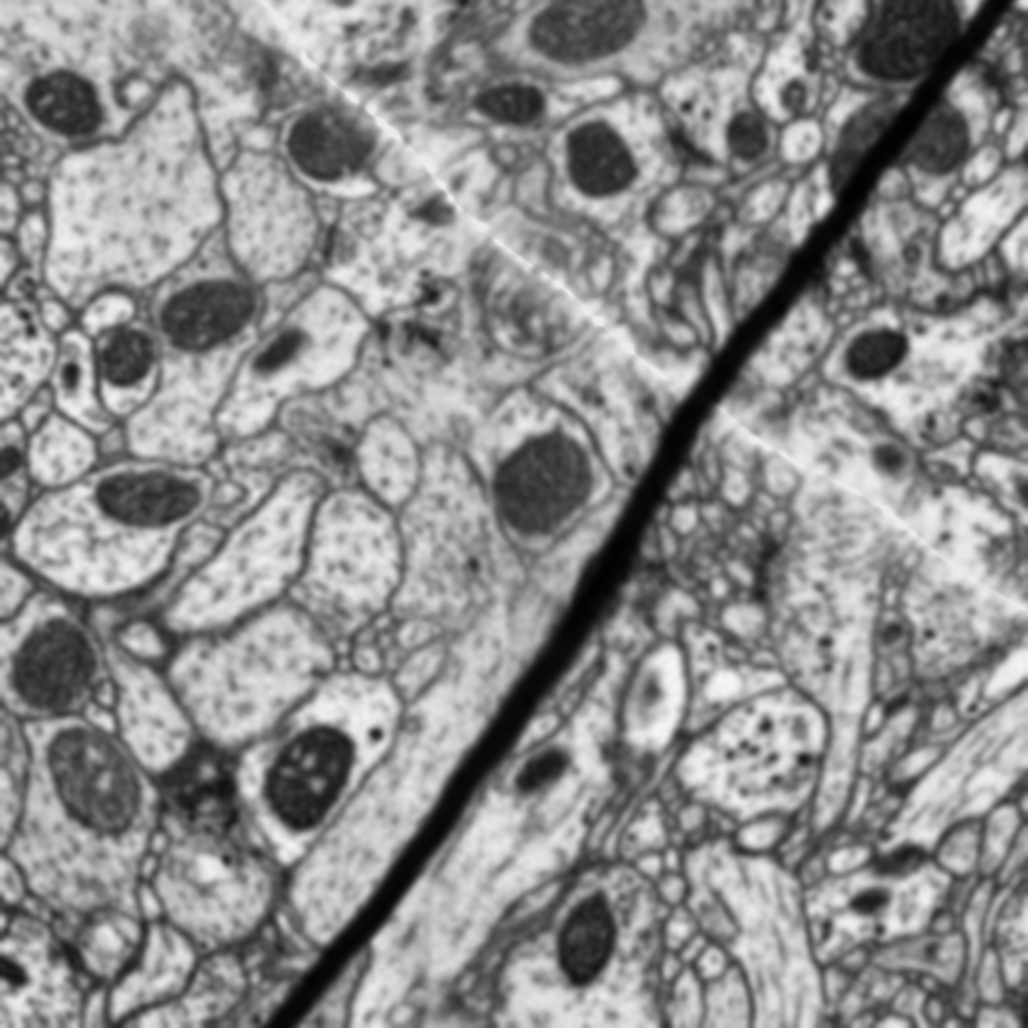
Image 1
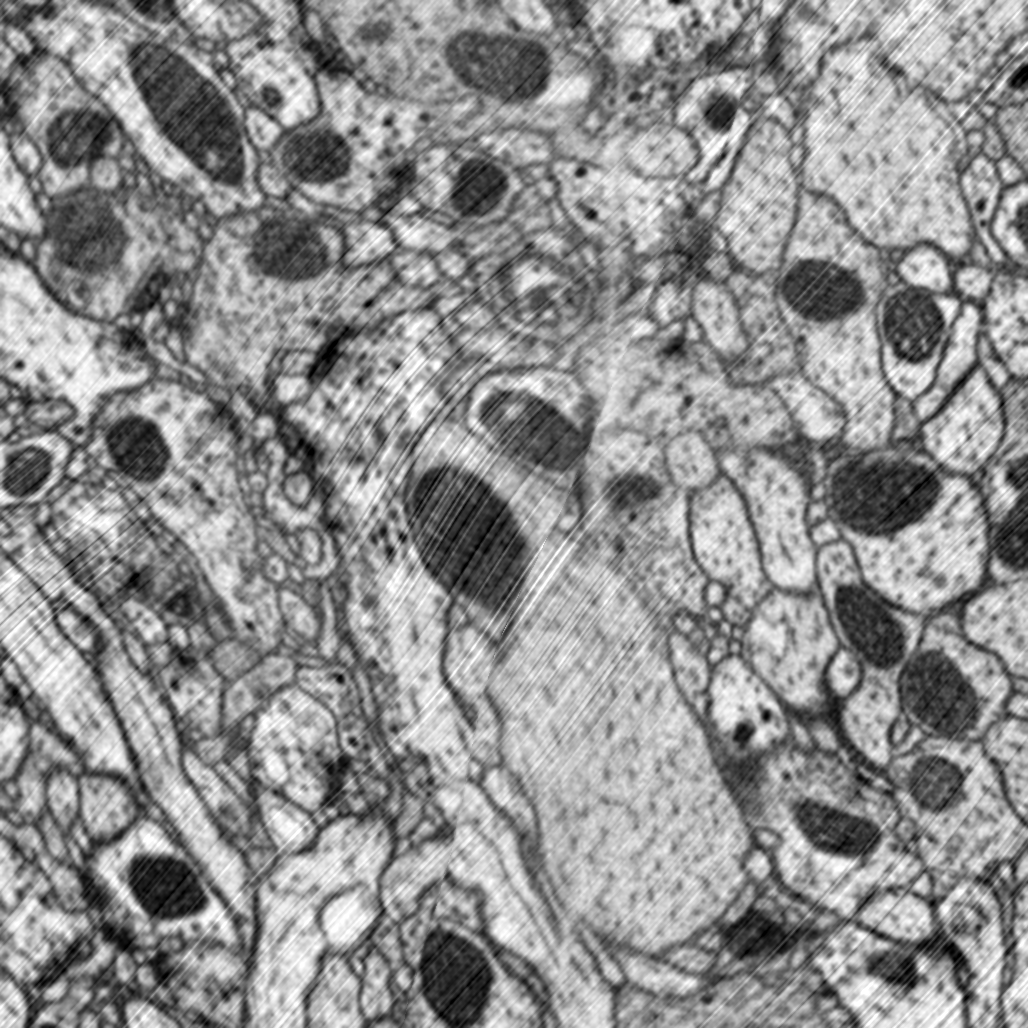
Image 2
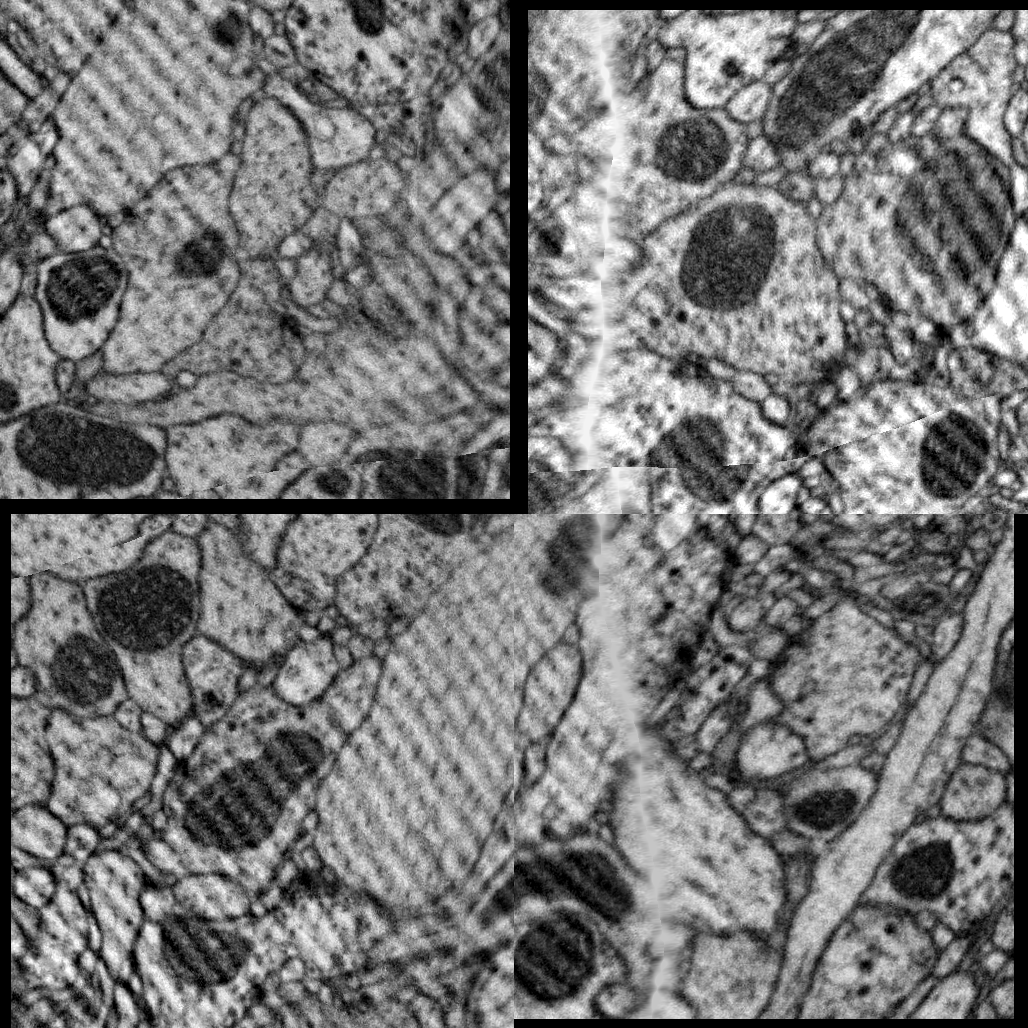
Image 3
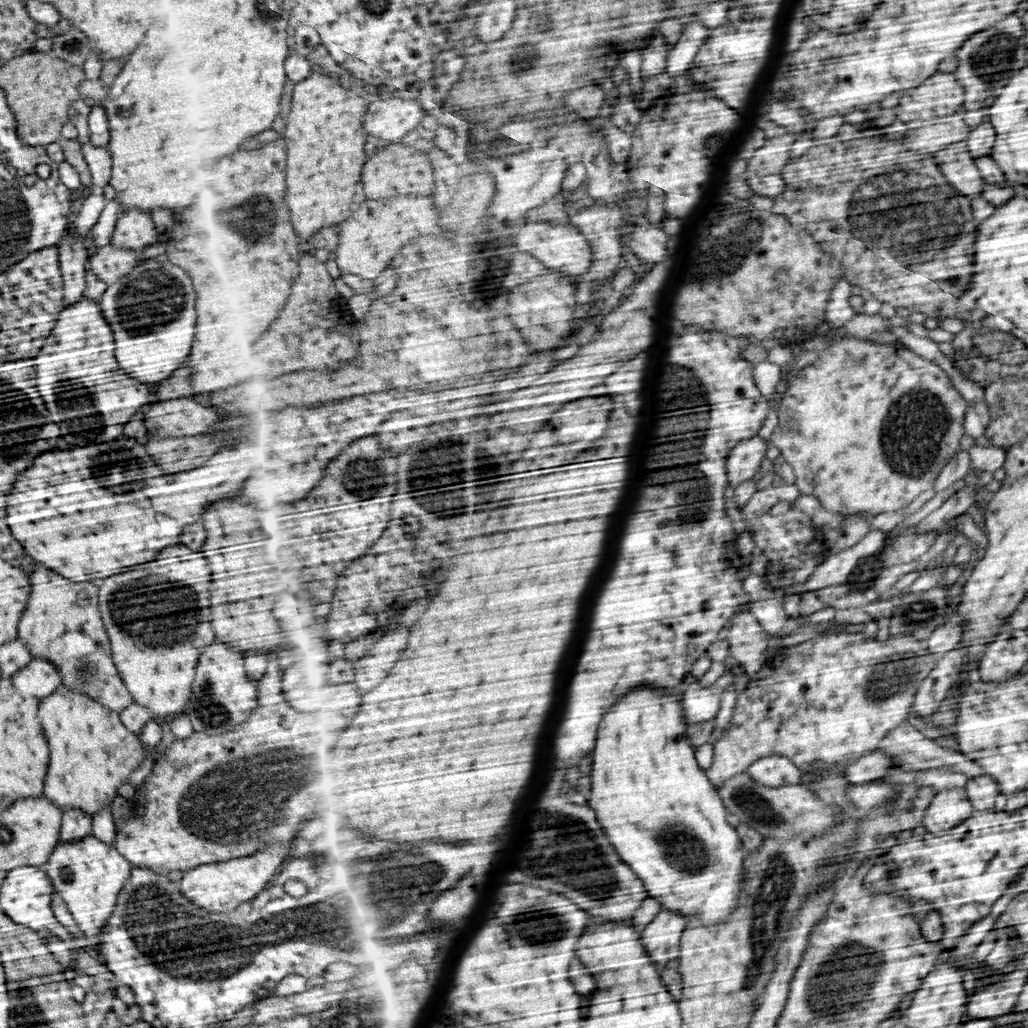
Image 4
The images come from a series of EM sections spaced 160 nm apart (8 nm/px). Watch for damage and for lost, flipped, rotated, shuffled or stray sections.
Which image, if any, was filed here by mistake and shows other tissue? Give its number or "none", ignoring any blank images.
none

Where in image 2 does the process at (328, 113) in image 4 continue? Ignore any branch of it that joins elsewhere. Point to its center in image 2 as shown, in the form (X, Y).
(757, 212)

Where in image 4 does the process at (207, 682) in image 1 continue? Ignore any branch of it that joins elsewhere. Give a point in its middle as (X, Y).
(240, 592)

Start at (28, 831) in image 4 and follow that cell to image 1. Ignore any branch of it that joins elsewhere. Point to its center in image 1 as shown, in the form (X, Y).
(1, 879)

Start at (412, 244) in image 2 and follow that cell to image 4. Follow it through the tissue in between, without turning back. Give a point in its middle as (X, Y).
(562, 249)

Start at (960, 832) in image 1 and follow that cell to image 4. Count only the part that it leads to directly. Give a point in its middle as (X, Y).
(952, 808)

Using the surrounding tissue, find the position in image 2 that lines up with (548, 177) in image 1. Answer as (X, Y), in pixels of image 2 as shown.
(516, 200)

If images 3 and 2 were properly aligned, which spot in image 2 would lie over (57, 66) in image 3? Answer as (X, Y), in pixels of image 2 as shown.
(949, 80)

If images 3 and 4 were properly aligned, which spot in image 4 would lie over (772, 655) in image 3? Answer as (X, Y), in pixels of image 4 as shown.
(769, 670)

